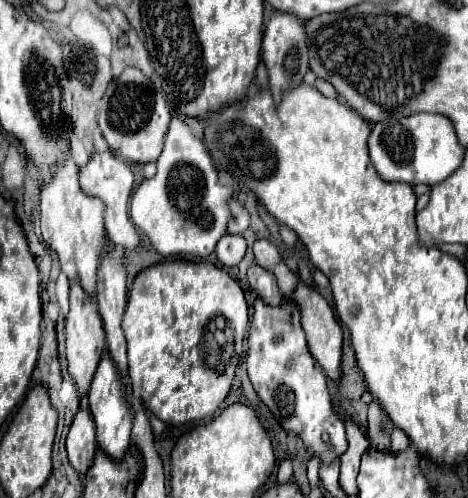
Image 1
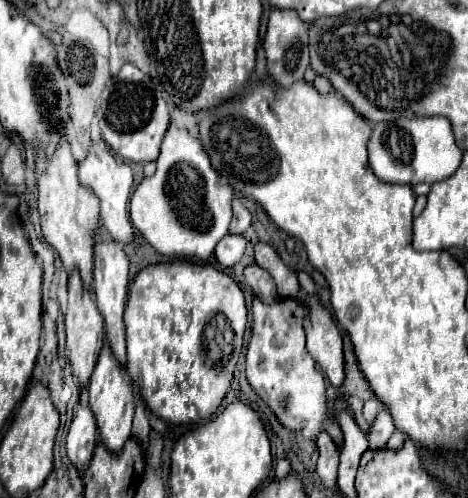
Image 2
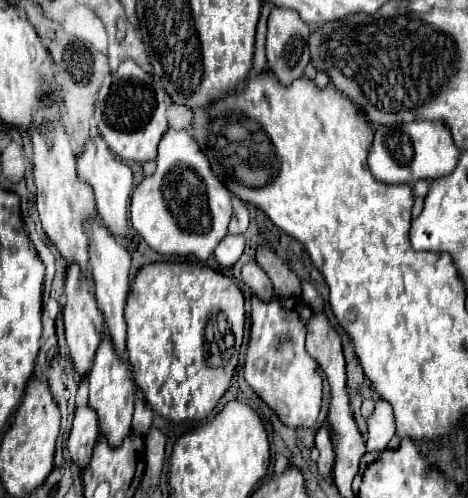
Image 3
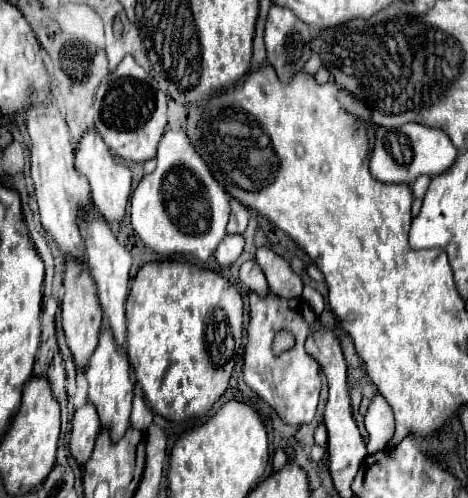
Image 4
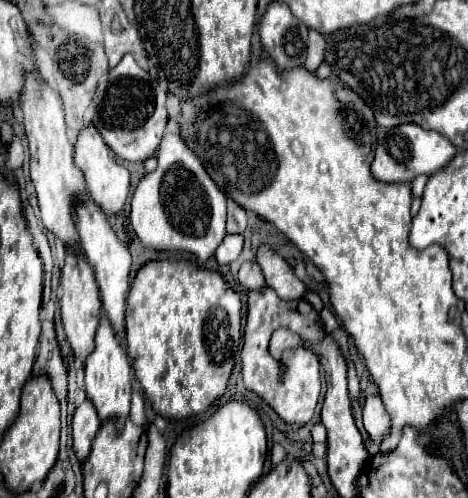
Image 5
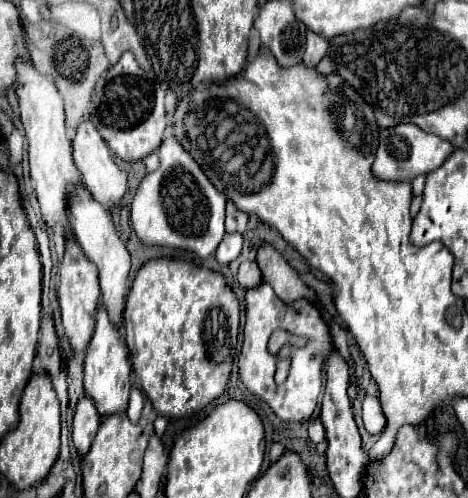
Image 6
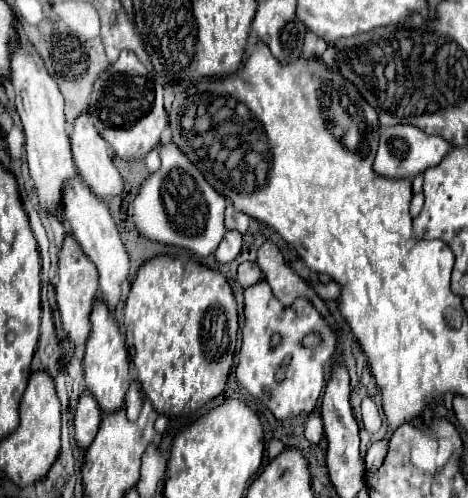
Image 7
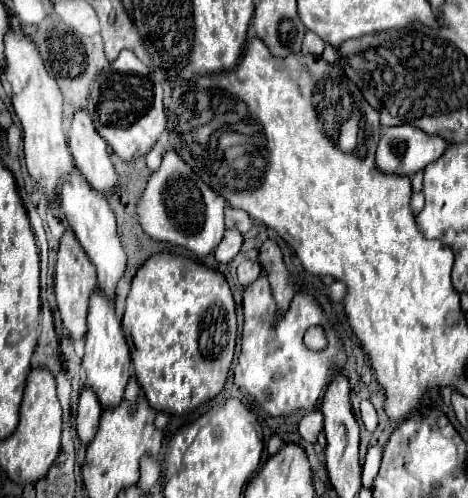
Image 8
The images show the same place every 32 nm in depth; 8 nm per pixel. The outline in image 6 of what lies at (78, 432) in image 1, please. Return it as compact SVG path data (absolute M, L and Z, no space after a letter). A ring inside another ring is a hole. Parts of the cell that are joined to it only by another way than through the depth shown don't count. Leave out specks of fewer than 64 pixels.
M84 396L78 406L76 406L76 412L74 412L74 422L72 422L72 440L74 440L74 446L78 448L80 454L86 454L96 432L98 432L98 426L100 426L100 414L96 410L96 404L92 398Z

